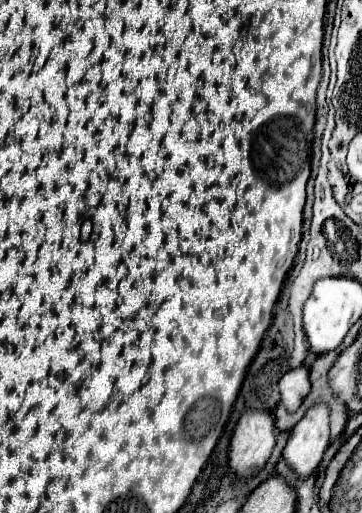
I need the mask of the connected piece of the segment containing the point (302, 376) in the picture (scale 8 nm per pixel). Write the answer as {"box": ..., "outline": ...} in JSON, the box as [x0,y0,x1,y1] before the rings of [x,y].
{"box":[278,366,310,412],"outline":[[[304,366],[290,370],[284,374],[278,382],[280,390],[280,400],[286,406],[288,412],[296,412],[304,398],[310,394],[310,380],[308,380],[308,370]]]}

